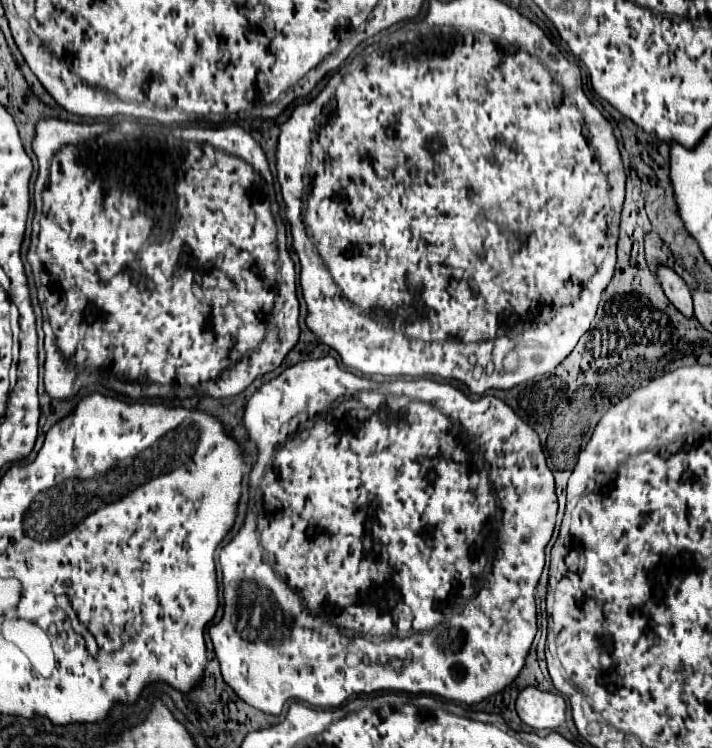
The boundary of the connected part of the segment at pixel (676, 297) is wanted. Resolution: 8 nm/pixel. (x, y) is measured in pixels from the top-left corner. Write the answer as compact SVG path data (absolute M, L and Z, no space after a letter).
M658 265L656 267L656 277L668 297L668 301L686 317L692 317L692 297L690 297L690 289L684 283L684 279L680 275L676 275L674 269L670 269L668 265Z

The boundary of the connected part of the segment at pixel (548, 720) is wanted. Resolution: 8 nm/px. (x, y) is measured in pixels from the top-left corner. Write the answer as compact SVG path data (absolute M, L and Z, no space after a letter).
M526 687L516 699L516 711L520 719L532 729L552 731L564 723L566 703L560 695L542 691L538 687Z

